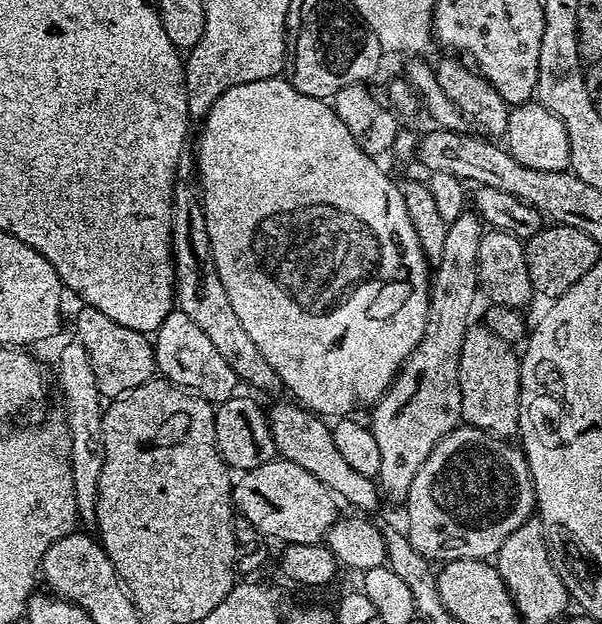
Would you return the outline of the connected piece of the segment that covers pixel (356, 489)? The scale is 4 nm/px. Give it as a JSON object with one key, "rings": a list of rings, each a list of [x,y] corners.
{"rings":[[[297,402],[274,404],[268,408],[268,419],[272,430],[274,451],[281,459],[296,462],[303,470],[308,470],[312,478],[320,478],[324,486],[334,493],[339,501],[351,504],[351,509],[362,514],[374,514],[380,501],[380,489],[374,480],[364,478],[364,474],[352,470],[344,458],[336,451],[336,442],[332,442],[332,427],[325,424],[321,415],[315,414]]]}

